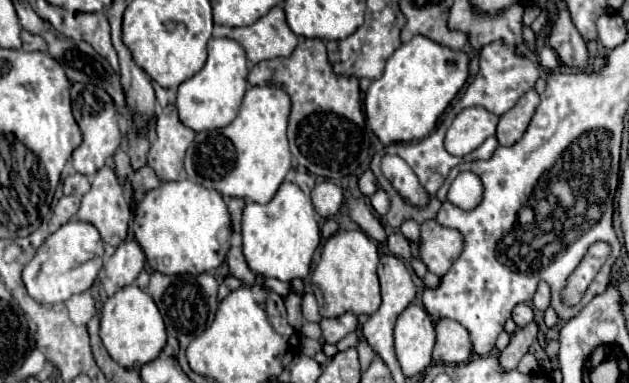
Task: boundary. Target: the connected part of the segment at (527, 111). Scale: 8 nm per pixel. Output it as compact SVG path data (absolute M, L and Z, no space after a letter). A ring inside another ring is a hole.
M527 91L513 109L501 115L497 125L497 139L501 145L513 145L527 129L535 109L539 105L539 95L535 91Z

